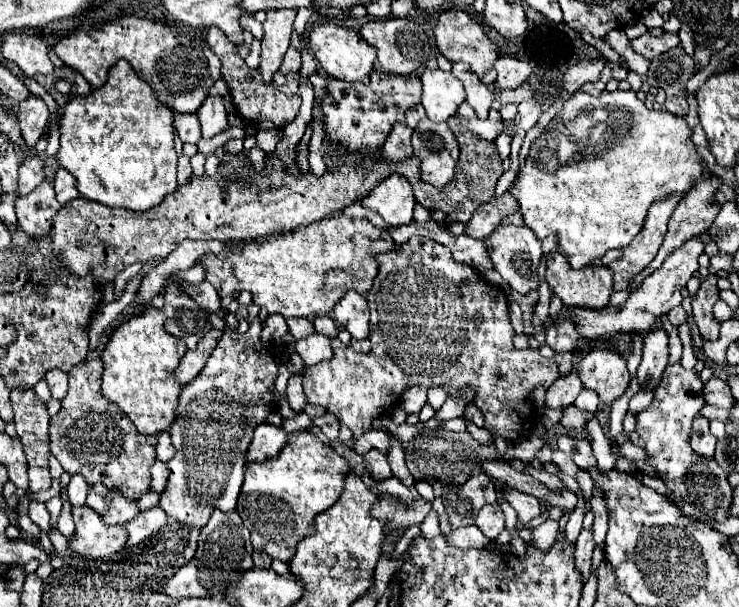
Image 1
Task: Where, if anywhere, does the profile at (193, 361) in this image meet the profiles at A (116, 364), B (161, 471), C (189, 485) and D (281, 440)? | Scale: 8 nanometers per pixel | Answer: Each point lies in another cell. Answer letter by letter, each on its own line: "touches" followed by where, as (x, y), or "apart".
A: touches (175, 370)
B: apart
C: touches (206, 361)
D: apart

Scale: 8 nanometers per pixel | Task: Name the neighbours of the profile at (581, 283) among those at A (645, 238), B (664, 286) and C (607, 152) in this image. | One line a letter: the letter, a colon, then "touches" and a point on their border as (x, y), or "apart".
A: touches (612, 277)
B: touches (592, 307)
C: touches (569, 262)

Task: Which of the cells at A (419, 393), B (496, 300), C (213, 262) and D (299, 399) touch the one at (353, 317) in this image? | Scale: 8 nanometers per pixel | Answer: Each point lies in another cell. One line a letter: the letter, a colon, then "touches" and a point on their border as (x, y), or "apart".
A: apart
B: touches (369, 317)
C: touches (345, 294)
D: apart

